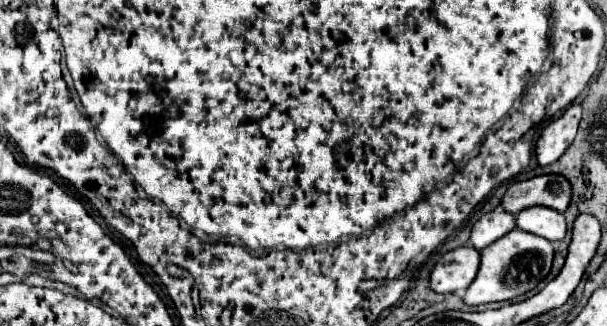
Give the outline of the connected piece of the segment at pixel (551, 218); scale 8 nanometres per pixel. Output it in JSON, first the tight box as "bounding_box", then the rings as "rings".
{"bounding_box":[516,207,566,241],"rings":[[[528,207],[516,215],[516,225],[528,233],[536,233],[548,241],[566,237],[566,219],[560,211],[548,207]]]}

